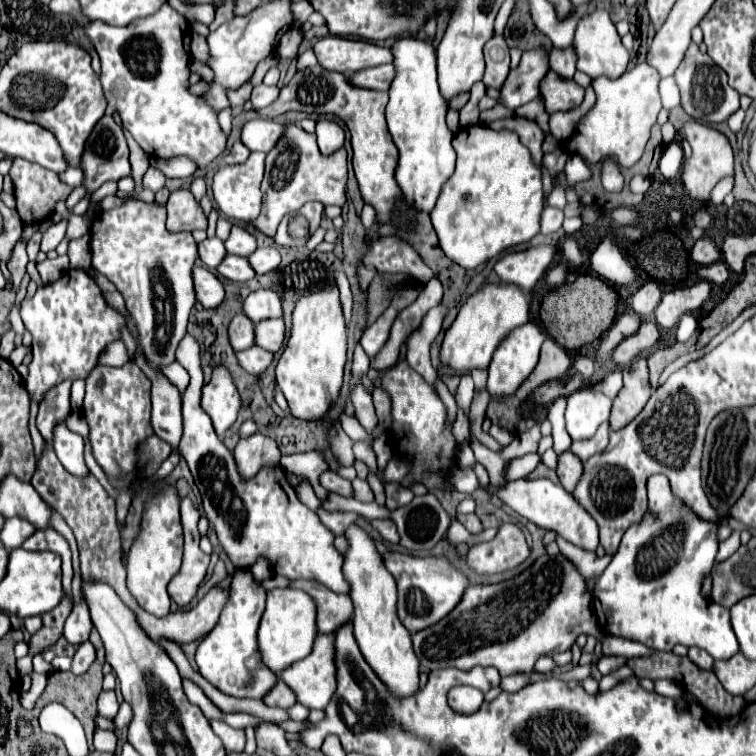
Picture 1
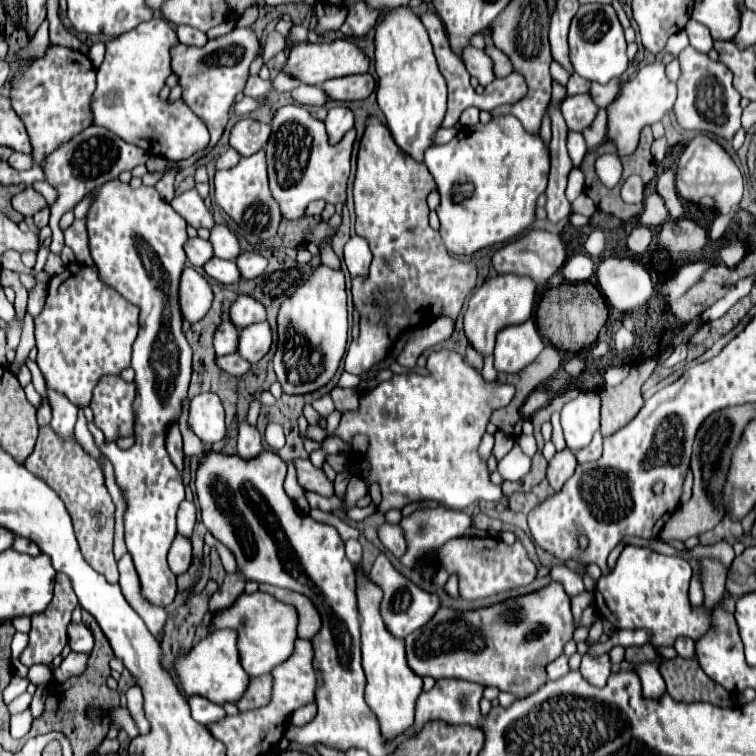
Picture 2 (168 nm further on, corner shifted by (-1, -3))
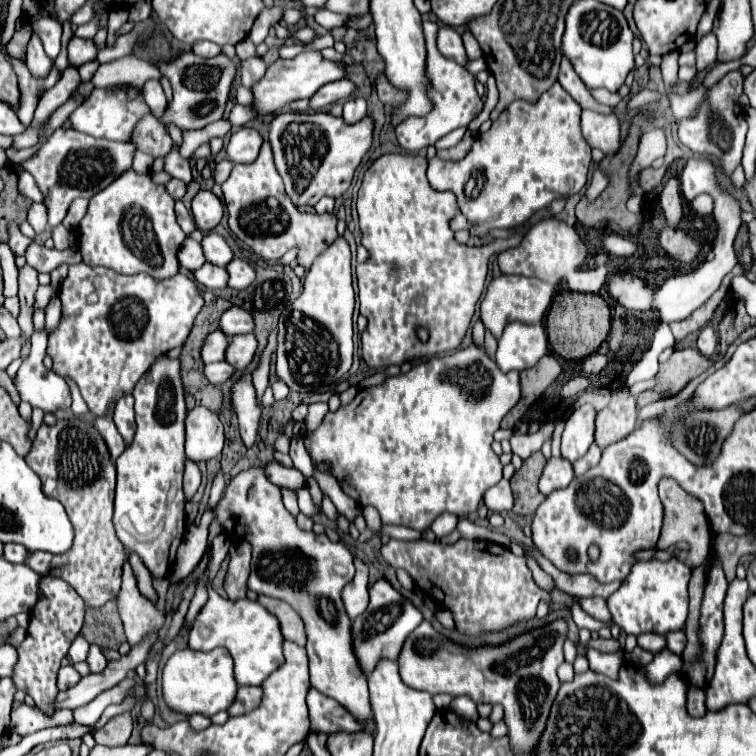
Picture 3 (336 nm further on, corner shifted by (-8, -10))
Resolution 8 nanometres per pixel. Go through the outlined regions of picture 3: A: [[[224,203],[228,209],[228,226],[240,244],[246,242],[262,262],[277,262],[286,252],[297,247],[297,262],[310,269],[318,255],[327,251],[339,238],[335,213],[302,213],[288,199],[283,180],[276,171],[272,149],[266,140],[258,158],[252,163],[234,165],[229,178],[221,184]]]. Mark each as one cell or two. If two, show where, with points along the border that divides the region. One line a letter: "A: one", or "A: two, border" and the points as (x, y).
A: one

